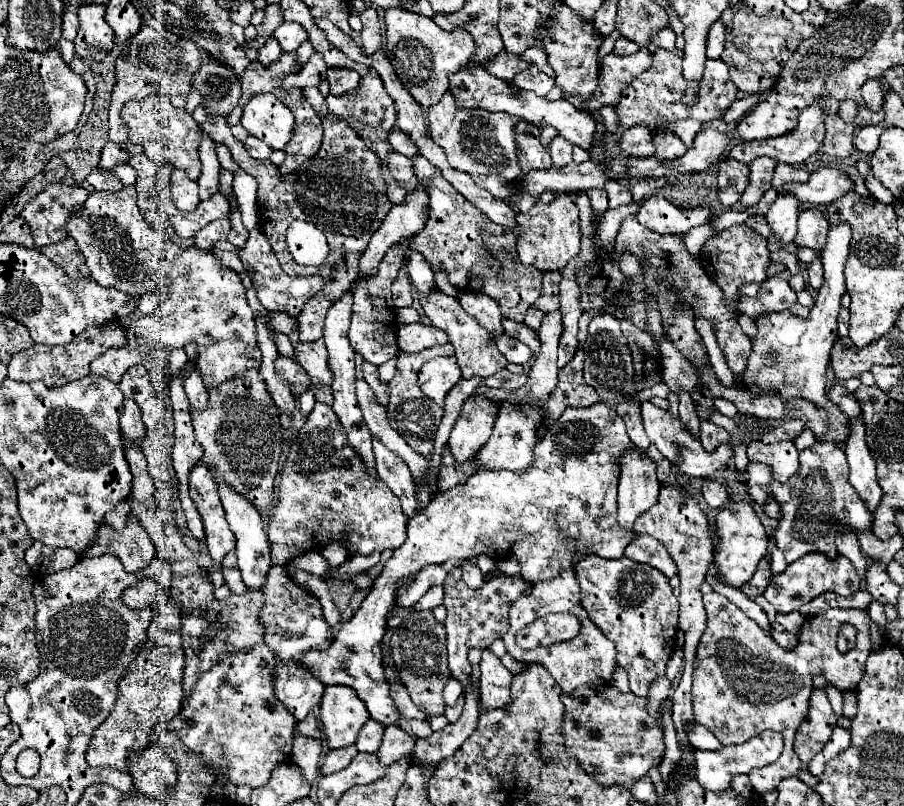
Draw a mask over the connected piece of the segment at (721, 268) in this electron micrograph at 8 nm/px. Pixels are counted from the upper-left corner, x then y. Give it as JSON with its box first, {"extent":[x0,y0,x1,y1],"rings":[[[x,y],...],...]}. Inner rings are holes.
{"extent":[698,224,770,312],"rings":[[[736,224],[728,230],[722,230],[722,232],[710,236],[698,254],[698,262],[706,270],[708,278],[712,278],[712,282],[716,282],[722,288],[722,292],[726,296],[726,304],[734,312],[738,312],[736,310],[738,286],[748,284],[748,282],[764,282],[766,280],[766,268],[770,264],[770,252],[766,250],[766,238],[764,236],[754,232],[746,224]]]}

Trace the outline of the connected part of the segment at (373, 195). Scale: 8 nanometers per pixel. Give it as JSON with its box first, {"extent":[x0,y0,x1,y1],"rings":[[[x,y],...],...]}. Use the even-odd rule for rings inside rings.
{"extent":[192,104,392,342],"rings":[[[200,104],[192,114],[200,124],[202,130],[209,134],[212,140],[220,140],[226,144],[232,152],[232,158],[236,164],[256,178],[258,182],[258,226],[268,238],[272,252],[276,252],[276,258],[282,266],[282,270],[290,276],[308,276],[308,274],[320,274],[324,278],[324,288],[313,296],[298,314],[298,334],[302,342],[312,342],[322,338],[322,326],[324,316],[336,298],[340,294],[350,290],[352,280],[356,278],[358,258],[366,250],[370,236],[376,232],[380,222],[390,212],[392,204],[386,198],[386,186],[380,176],[380,162],[378,156],[366,146],[366,142],[346,126],[346,122],[338,122],[332,116],[322,118],[324,138],[318,154],[314,154],[310,160],[306,160],[302,166],[298,166],[296,172],[282,176],[278,166],[274,166],[270,160],[254,160],[242,142],[238,142],[230,128],[226,126],[226,120],[222,117],[214,117],[208,113],[203,104]],[[294,220],[308,220],[308,222],[320,222],[320,230],[328,238],[330,254],[326,262],[322,262],[318,268],[300,266],[296,262],[288,262],[286,252],[286,230],[290,222]]]}

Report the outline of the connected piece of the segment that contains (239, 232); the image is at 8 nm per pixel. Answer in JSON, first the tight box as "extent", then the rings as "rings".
{"extent":[228,210,248,250],"rings":[[[232,210],[230,214],[230,222],[232,222],[232,232],[228,236],[228,242],[236,248],[236,250],[242,250],[244,248],[244,242],[248,240],[248,230],[242,226],[242,220],[240,220],[240,210]]]}

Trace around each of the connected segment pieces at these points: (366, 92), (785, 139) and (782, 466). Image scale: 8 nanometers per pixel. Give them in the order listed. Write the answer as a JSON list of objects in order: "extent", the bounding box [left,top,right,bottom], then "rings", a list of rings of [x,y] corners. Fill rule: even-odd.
[{"extent":[326,70,396,132],"rings":[[[370,70],[360,80],[356,94],[346,94],[342,98],[328,94],[326,104],[328,104],[330,114],[342,116],[342,118],[356,118],[360,122],[370,120],[370,126],[376,126],[376,130],[390,132],[396,126],[394,102],[386,94],[376,70]]]},{"extent":[730,100,824,164],"rings":[[[822,100],[816,102],[814,106],[808,106],[802,114],[800,114],[800,122],[798,122],[798,128],[792,132],[792,134],[784,134],[780,138],[768,138],[768,140],[752,140],[752,142],[740,142],[736,144],[732,150],[730,150],[730,156],[744,162],[744,164],[750,164],[754,158],[760,158],[760,156],[770,156],[770,158],[776,158],[784,164],[802,164],[806,158],[810,158],[812,154],[818,152],[820,144],[822,144],[822,138],[824,138],[824,112],[822,112]]]},{"extent":[748,440,800,484],"rings":[[[752,440],[748,446],[748,460],[768,464],[772,470],[772,478],[780,484],[788,482],[800,468],[794,442],[778,442],[768,446],[760,440]]]}]

